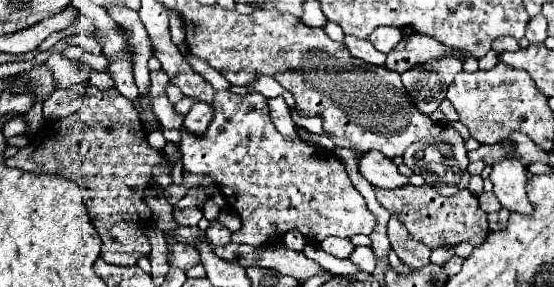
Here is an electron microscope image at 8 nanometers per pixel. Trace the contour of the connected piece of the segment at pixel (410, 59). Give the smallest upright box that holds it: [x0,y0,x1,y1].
[386,34,466,74]

